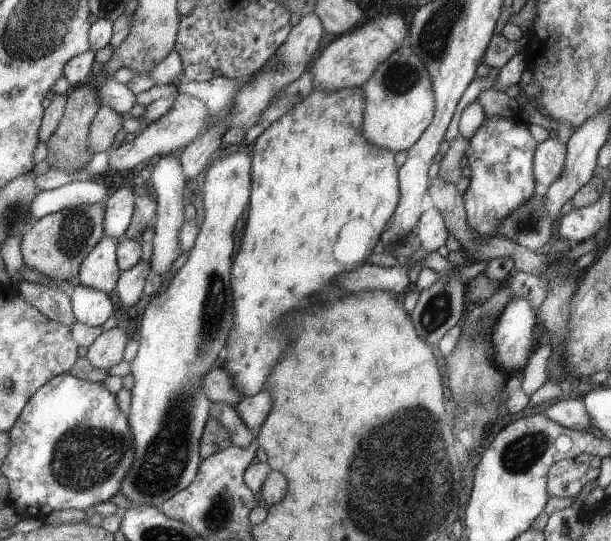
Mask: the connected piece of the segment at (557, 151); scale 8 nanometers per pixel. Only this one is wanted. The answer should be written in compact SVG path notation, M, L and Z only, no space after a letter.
M550 136L544 142L538 143L533 162L533 173L538 179L538 184L543 188L549 187L564 168L567 146L557 138Z

